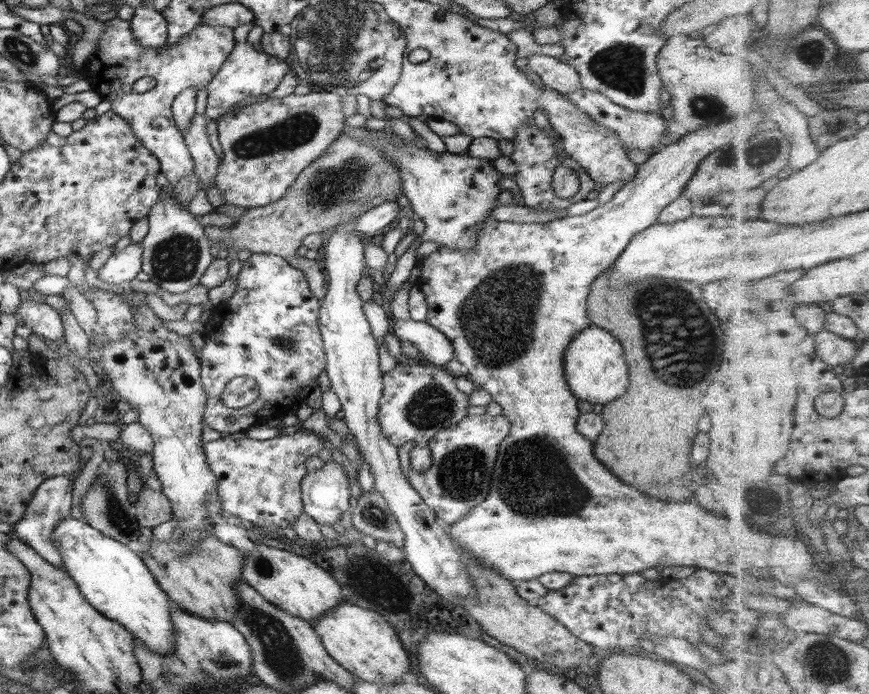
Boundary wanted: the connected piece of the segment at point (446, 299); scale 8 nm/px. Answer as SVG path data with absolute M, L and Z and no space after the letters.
M757 105L758 109L746 115L738 115L730 119L724 119L720 123L712 123L704 128L696 129L678 139L678 141L664 146L657 154L650 156L647 162L637 166L636 174L630 181L620 188L613 195L613 198L604 205L596 207L594 210L580 216L568 216L554 219L553 221L538 224L518 224L517 222L500 222L492 217L482 220L478 231L476 231L476 245L472 249L450 249L440 246L435 252L425 256L420 260L420 273L414 282L419 290L425 295L425 300L428 304L428 314L426 322L430 326L434 326L436 330L440 330L448 340L452 342L456 360L468 369L468 377L472 380L477 389L486 390L491 394L492 400L497 402L502 407L502 415L510 420L510 434L500 442L498 456L493 468L491 487L489 496L478 504L468 514L468 517L462 518L456 525L448 526L447 530L451 536L452 542L456 544L459 552L464 551L466 557L473 556L477 562L481 562L481 566L490 566L496 570L502 577L508 578L509 581L519 580L534 580L542 574L548 572L568 572L574 576L592 576L592 575L628 575L641 574L647 569L658 566L680 566L692 567L692 569L704 568L712 573L723 573L728 575L752 574L758 578L768 578L770 580L780 580L783 586L795 586L790 582L802 583L806 578L808 580L820 580L824 585L839 586L839 577L835 572L824 572L820 566L816 565L816 556L810 552L808 541L800 533L791 532L789 534L778 534L776 530L766 531L753 525L749 520L738 522L738 520L728 520L724 516L716 516L706 512L704 508L700 508L694 502L664 502L664 500L656 500L650 498L642 492L638 492L636 488L620 482L616 475L594 457L593 441L584 438L580 431L576 429L576 423L580 411L578 410L578 399L572 394L566 376L564 374L564 351L568 347L568 343L576 337L576 334L586 329L588 325L592 325L592 320L588 318L588 310L586 310L586 300L590 293L590 285L593 280L601 275L602 272L608 270L609 265L612 265L618 256L624 252L624 249L632 238L639 232L646 230L658 222L658 217L663 208L674 202L686 188L688 180L696 174L696 170L700 167L702 160L706 156L712 154L713 151L719 150L722 146L730 144L730 142L748 142L752 137L759 135L760 124L766 122L770 118L768 113Z

